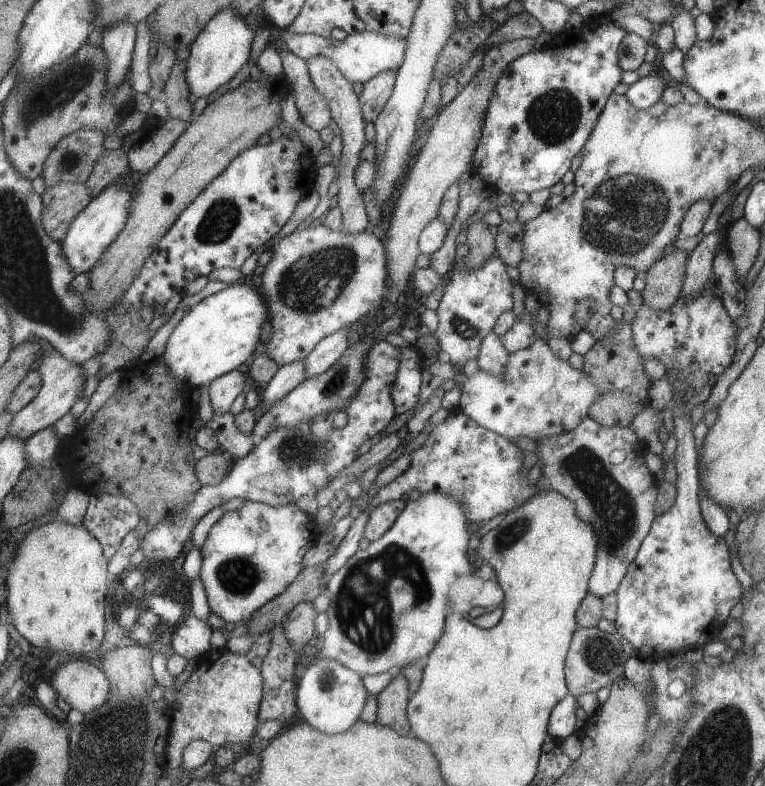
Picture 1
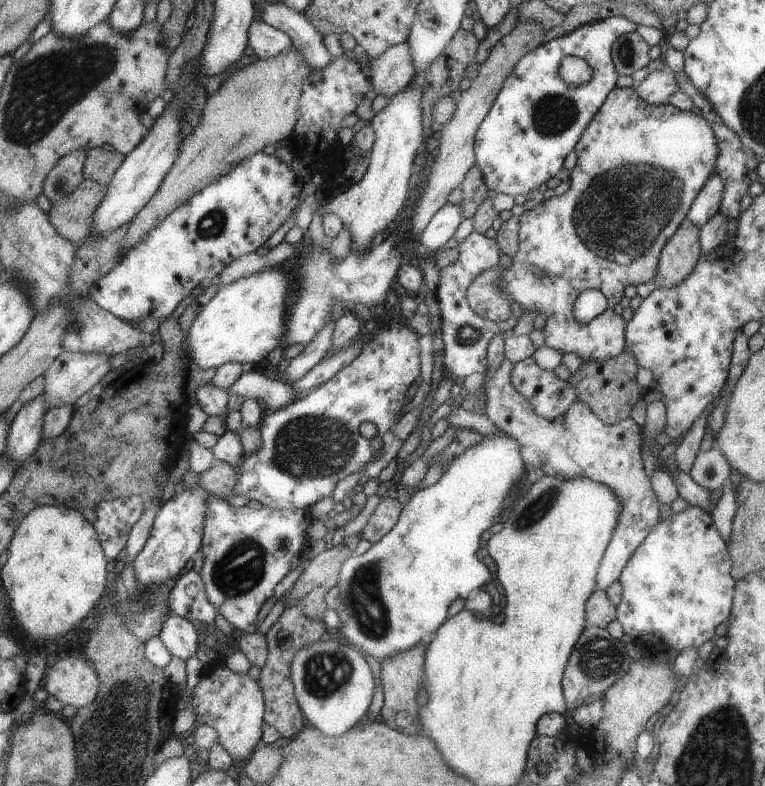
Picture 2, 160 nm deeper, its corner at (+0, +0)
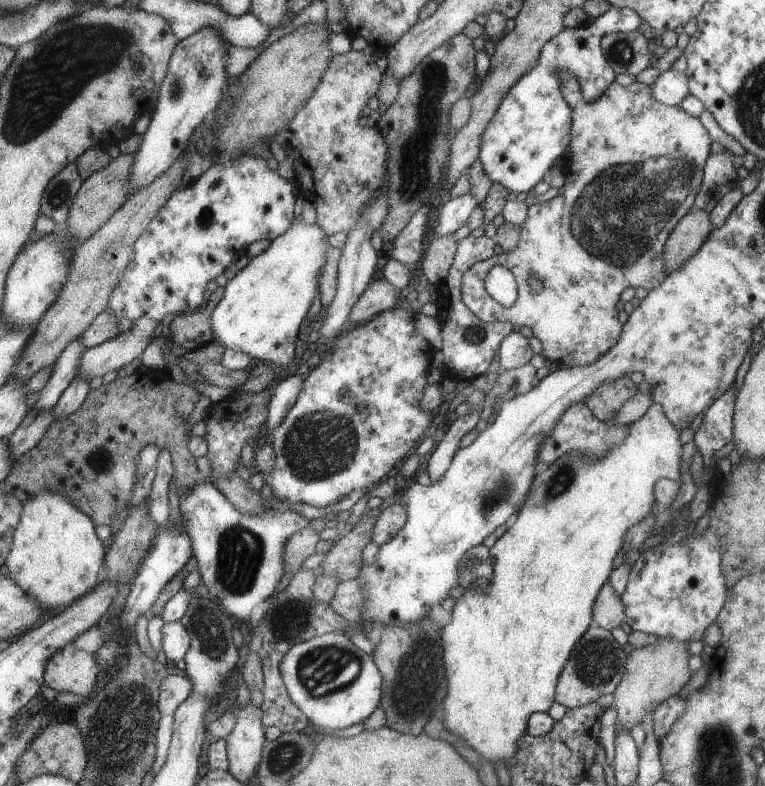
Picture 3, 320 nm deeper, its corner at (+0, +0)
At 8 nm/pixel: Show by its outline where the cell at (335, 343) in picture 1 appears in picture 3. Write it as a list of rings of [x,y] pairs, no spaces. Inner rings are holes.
[[[384,277],[378,278],[364,288],[361,296],[353,303],[348,312],[345,328],[356,327],[365,322],[367,318],[371,318],[373,314],[379,314],[385,308],[395,306],[397,290],[394,286],[387,286],[385,282],[387,280]]]

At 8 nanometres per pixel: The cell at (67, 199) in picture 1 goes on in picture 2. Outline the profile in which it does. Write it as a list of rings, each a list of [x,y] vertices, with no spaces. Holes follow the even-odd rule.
[[[85,179],[70,197],[52,204],[49,216],[61,236],[76,245],[89,237],[94,229],[94,214],[107,193],[107,185]]]

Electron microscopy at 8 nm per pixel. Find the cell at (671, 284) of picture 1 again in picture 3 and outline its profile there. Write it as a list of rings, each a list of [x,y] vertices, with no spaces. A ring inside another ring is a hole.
[[[691,208],[680,218],[664,246],[664,266],[668,273],[681,268],[699,250],[712,227],[709,211],[706,210]]]

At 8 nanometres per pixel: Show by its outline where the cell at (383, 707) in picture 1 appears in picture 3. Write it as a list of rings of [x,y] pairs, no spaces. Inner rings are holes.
[[[428,614],[403,628],[381,627],[380,640],[371,655],[383,679],[379,703],[386,716],[386,726],[403,734],[419,734],[431,712],[435,714],[443,708],[443,696],[447,694],[440,639],[442,628],[433,623]]]

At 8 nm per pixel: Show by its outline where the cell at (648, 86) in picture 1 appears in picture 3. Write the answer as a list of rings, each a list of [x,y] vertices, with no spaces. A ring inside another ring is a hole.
[[[673,68],[661,72],[650,86],[653,98],[670,107],[678,106],[681,100],[689,93],[685,73]]]

